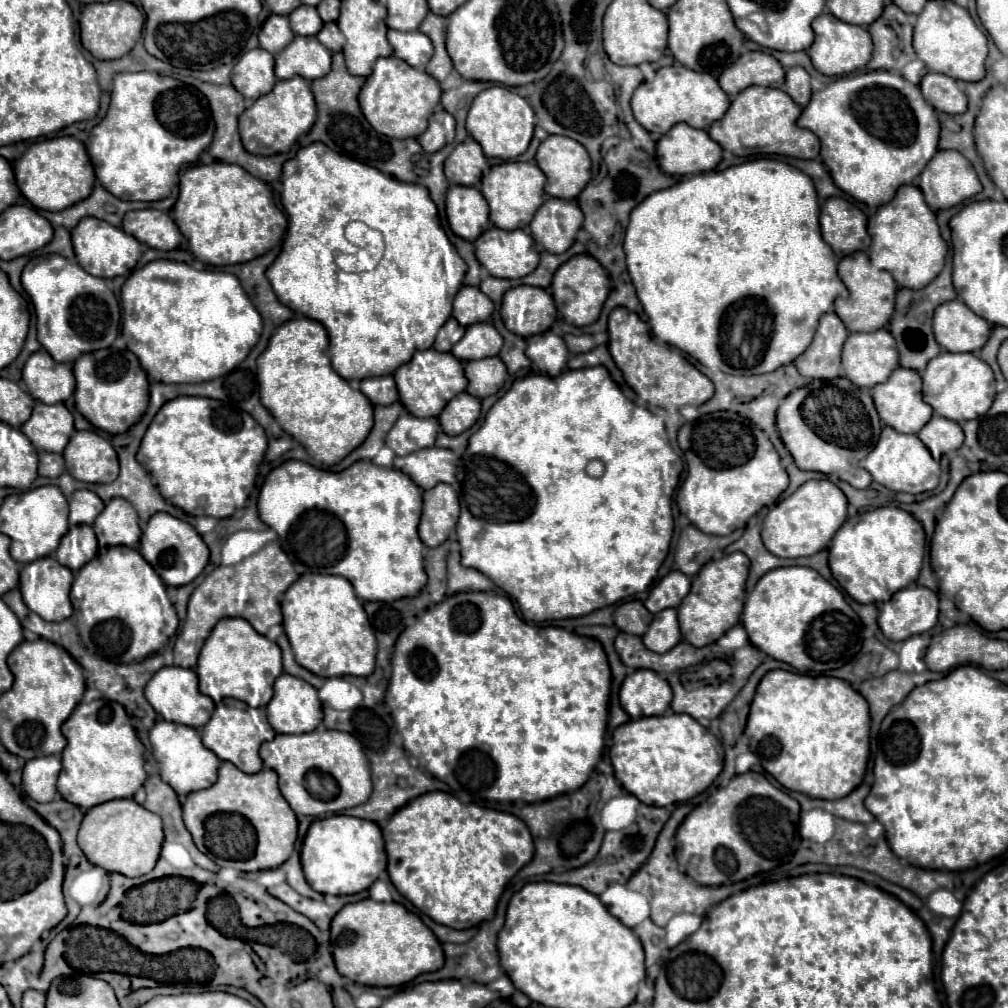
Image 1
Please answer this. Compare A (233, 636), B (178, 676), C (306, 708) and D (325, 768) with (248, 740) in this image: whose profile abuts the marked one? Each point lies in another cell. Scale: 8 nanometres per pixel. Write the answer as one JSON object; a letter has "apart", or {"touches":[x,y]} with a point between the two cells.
{"A":{"touches":[242,701]},"B":{"touches":[209,717]},"C":{"touches":[269,721]},"D":{"touches":[259,749]}}

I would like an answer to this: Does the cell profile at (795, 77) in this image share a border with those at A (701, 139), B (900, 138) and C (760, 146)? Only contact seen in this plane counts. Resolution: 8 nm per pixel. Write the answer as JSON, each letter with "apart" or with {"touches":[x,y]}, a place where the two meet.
{"A":"apart","B":{"touches":[809,99]},"C":{"touches":[792,98]}}

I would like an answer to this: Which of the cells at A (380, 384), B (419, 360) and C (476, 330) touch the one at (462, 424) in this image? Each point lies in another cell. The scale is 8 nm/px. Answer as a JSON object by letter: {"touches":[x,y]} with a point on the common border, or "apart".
{"A":"apart","B":{"touches":[449,401]},"C":"apart"}

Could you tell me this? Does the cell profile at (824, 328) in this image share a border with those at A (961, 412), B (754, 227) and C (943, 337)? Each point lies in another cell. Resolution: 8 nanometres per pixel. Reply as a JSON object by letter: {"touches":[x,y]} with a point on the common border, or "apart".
{"A":"apart","B":{"touches":[814,334]},"C":"apart"}

